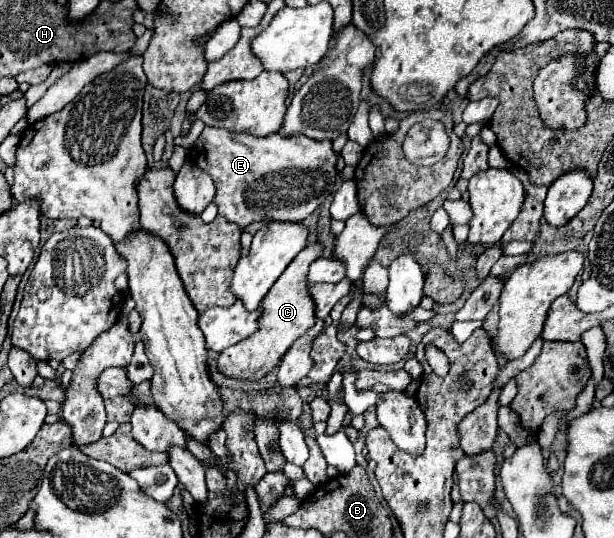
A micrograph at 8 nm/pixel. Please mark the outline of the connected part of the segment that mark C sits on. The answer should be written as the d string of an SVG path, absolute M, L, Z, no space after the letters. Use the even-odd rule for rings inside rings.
M312 243L304 247L296 255L296 259L286 267L284 275L280 275L280 279L272 285L272 289L260 303L262 315L258 319L260 323L258 331L252 337L244 339L244 343L240 343L238 347L228 347L228 351L224 351L218 357L216 365L222 375L240 381L260 381L278 365L278 361L284 357L284 351L288 351L288 347L296 341L296 335L312 327L316 317L314 317L312 301L308 299L308 291L306 291L308 281L304 279L304 273L308 273L308 263L312 263L312 259L318 259L320 255L322 255L320 243Z

